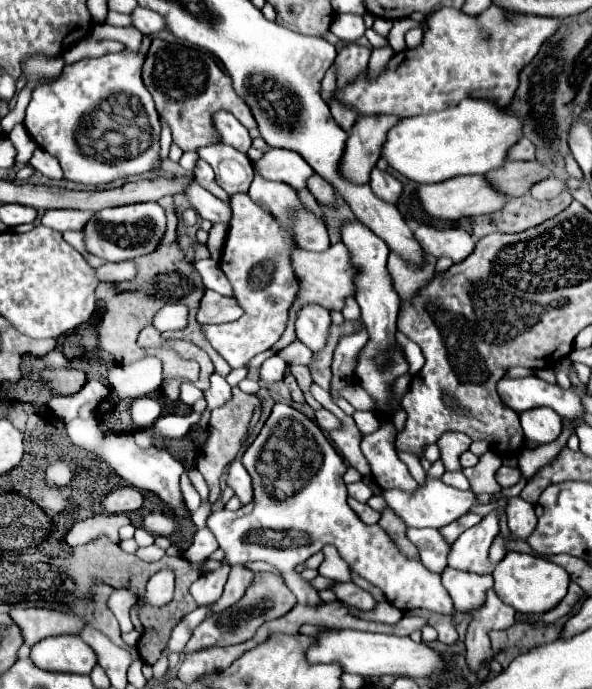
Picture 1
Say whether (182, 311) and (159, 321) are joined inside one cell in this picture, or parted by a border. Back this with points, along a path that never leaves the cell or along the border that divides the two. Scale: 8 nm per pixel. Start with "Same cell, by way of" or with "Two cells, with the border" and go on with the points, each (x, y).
Same cell, by way of (170, 317)

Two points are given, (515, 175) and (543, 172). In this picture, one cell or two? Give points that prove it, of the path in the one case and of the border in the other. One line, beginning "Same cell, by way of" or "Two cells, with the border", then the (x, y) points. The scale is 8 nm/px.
Same cell, by way of (529, 169)

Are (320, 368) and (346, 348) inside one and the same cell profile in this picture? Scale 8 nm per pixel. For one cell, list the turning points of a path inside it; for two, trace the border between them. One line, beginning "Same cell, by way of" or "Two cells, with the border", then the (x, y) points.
Two cells, with the border (329, 391), (332, 377), (331, 363), (333, 360), (333, 353), (335, 352), (335, 347), (337, 346), (337, 343), (340, 341), (341, 335), (356, 332)

